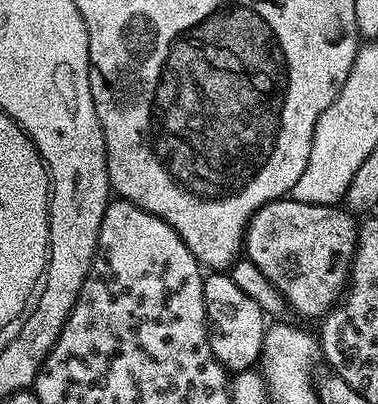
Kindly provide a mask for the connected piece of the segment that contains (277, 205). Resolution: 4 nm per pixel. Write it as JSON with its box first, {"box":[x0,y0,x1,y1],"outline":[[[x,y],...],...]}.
{"box":[245,198,359,317],"outline":[[[290,198],[274,200],[261,206],[247,223],[245,256],[277,286],[286,298],[287,307],[299,316],[322,317],[339,303],[349,279],[351,258],[355,255],[355,243],[359,240],[357,220],[351,212],[330,204],[310,204]]]}

